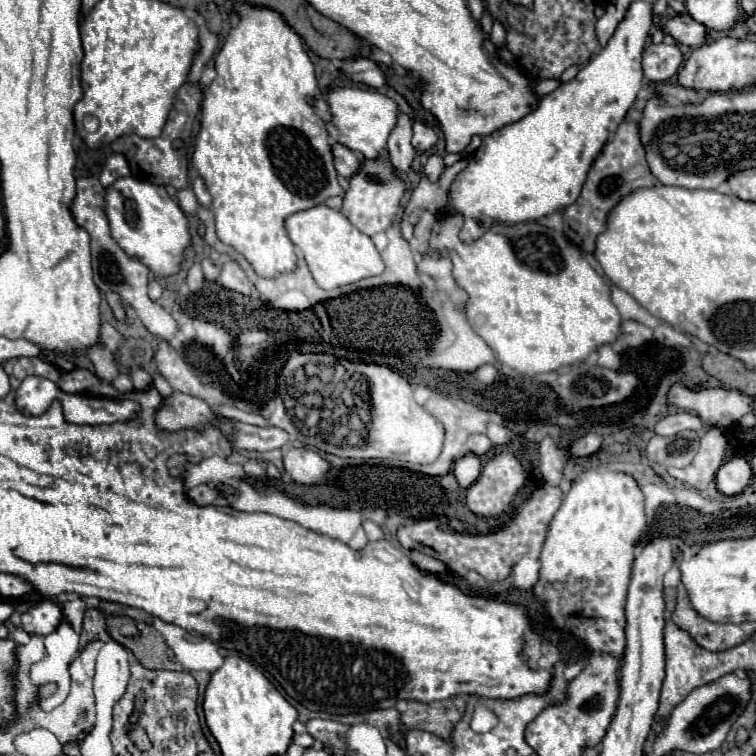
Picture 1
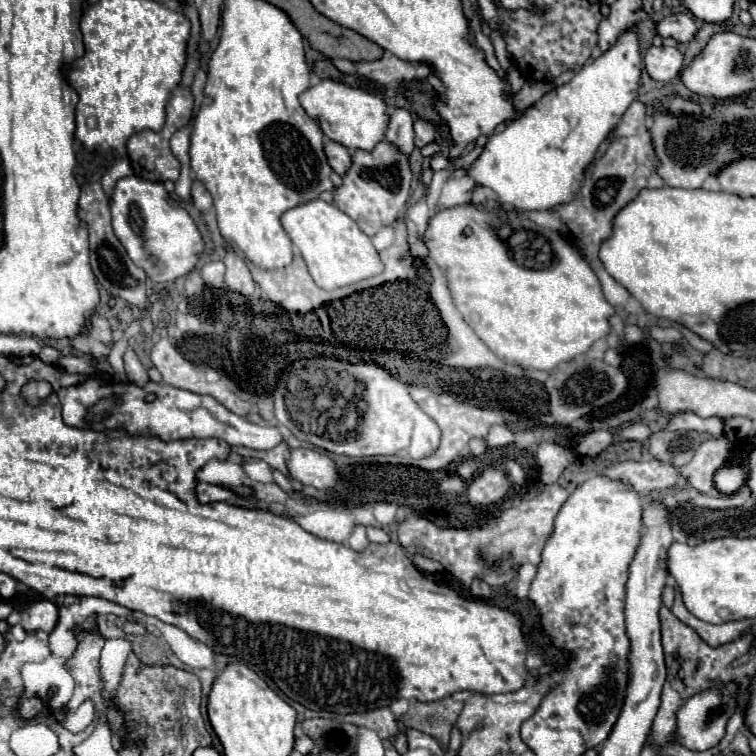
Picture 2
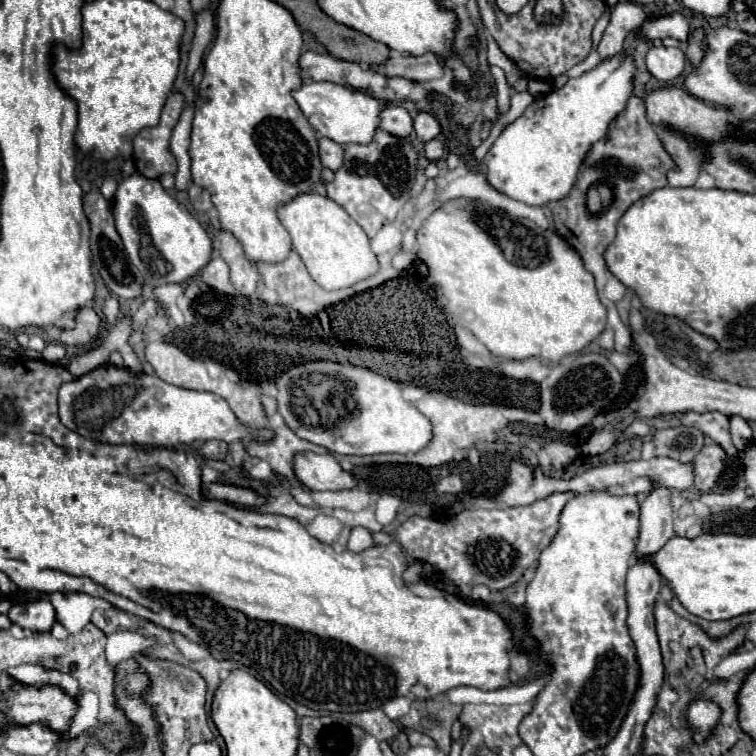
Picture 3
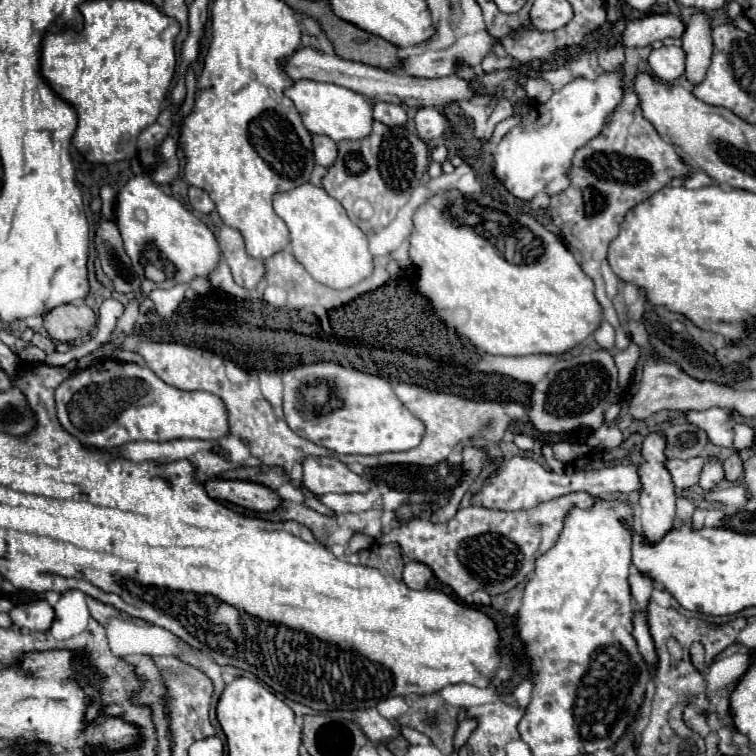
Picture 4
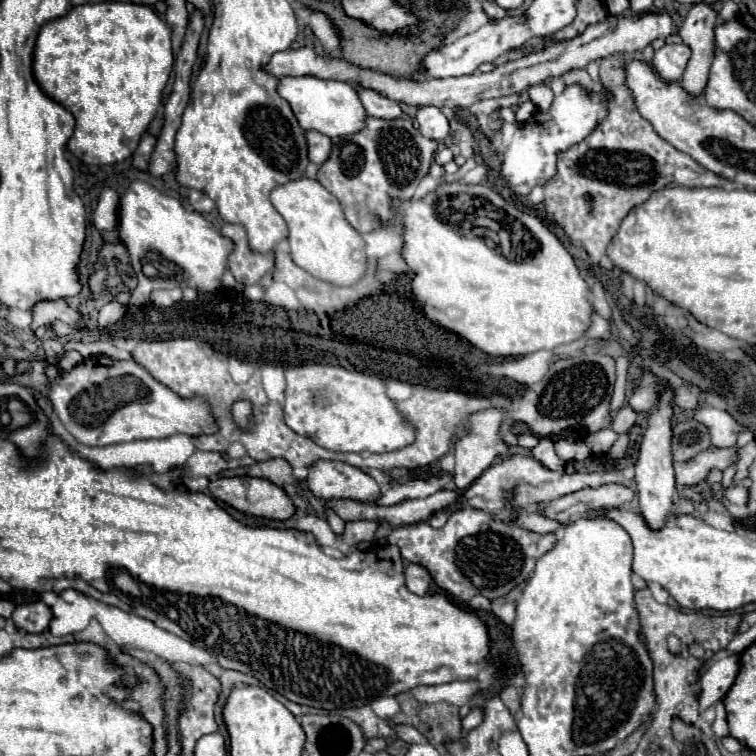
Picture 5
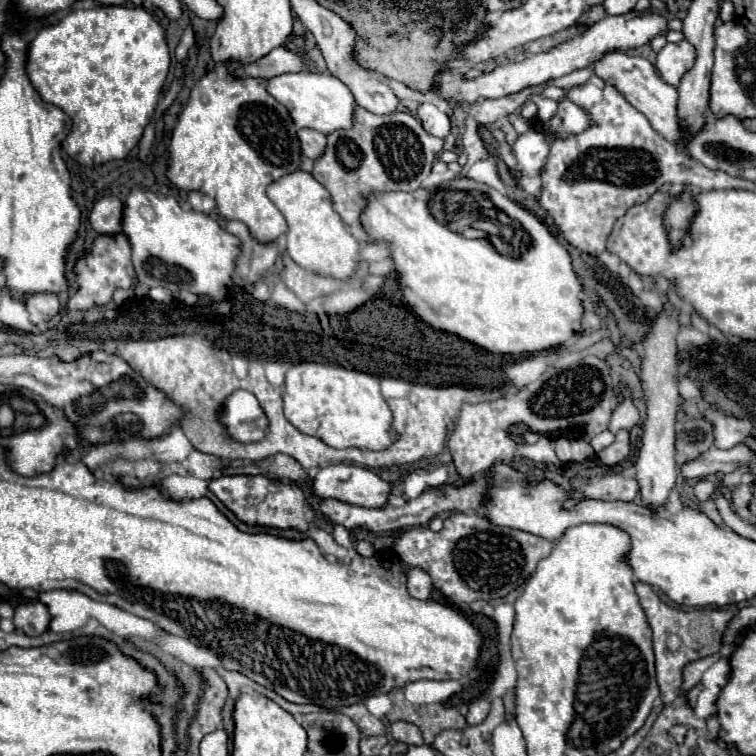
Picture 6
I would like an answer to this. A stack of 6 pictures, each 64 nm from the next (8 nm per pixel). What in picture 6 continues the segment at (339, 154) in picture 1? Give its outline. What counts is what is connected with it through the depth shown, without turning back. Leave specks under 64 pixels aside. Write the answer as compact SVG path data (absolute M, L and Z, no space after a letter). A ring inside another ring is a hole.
M300 128L298 130L298 140L300 140L300 148L302 148L302 154L316 160L324 146L326 146L326 136L322 132L316 132L316 130L310 130L310 128Z

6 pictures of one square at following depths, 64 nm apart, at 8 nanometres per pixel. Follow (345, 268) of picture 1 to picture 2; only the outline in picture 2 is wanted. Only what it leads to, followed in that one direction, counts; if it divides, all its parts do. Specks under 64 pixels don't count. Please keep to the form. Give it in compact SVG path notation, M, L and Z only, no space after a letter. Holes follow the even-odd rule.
M320 198L310 200L308 204L298 204L296 208L284 212L282 226L292 238L294 246L300 250L314 282L322 290L336 290L372 278L384 268L378 252L372 246L372 240L360 232L358 224L348 214L340 212L338 206L328 204Z

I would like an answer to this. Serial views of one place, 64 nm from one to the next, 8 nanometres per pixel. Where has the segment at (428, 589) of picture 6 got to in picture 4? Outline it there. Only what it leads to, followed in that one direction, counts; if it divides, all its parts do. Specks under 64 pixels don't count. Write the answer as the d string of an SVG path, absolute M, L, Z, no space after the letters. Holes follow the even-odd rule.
M408 562L404 568L404 582L412 590L424 590L430 578L432 578L432 570L426 564Z

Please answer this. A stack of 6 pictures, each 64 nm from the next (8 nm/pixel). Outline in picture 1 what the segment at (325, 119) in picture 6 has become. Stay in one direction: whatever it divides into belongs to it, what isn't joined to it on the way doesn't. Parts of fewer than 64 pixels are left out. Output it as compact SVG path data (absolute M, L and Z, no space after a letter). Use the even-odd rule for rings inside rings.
M334 86L324 94L324 98L330 112L326 130L334 142L344 144L346 148L362 154L364 158L378 158L386 150L388 134L398 118L398 108L388 96L382 96L378 92L368 92L362 88Z

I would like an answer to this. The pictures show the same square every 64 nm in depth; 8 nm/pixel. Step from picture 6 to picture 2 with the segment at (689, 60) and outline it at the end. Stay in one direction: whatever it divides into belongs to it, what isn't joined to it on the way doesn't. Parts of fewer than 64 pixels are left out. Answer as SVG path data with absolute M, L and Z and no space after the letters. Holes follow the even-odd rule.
M650 46L646 56L644 56L644 64L646 64L648 74L654 80L670 82L684 68L684 56L682 56L682 52L678 48L668 48L668 46L656 48L656 46Z

